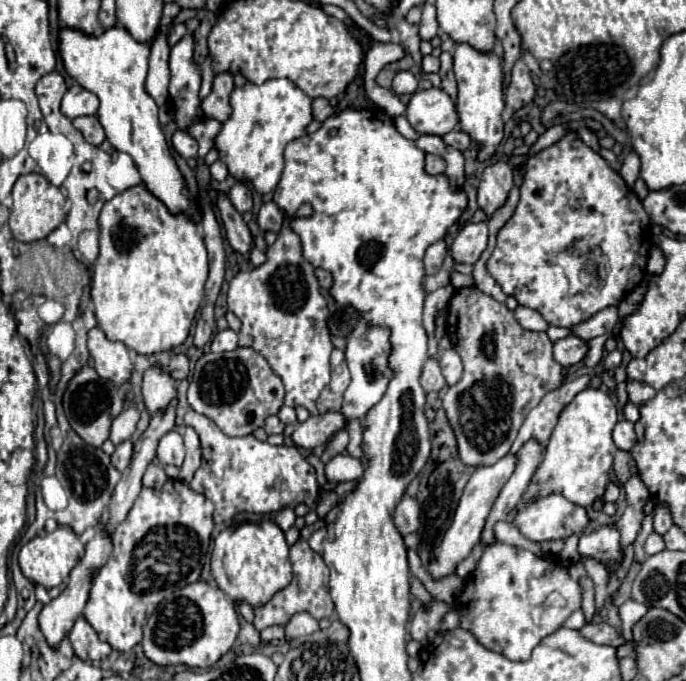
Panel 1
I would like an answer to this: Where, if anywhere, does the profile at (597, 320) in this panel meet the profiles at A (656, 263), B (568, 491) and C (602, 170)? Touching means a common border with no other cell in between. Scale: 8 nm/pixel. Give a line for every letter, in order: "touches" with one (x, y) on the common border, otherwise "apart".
A: apart
B: apart
C: touches (593, 315)

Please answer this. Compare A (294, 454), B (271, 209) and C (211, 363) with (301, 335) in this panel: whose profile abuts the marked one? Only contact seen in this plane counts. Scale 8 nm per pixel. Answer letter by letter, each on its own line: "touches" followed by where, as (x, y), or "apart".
A: apart
B: touches (282, 223)
C: touches (269, 367)

